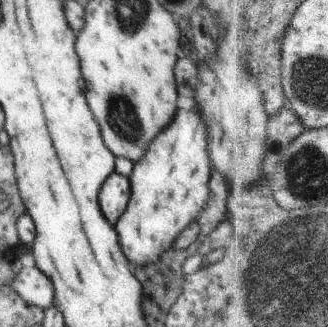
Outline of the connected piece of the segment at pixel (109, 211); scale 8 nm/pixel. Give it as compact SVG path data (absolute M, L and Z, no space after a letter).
M113 172L113 174L105 180L105 184L101 186L99 206L101 206L103 214L107 216L109 224L117 224L119 216L125 212L131 192L129 188L129 179L122 174L117 174L117 172Z

